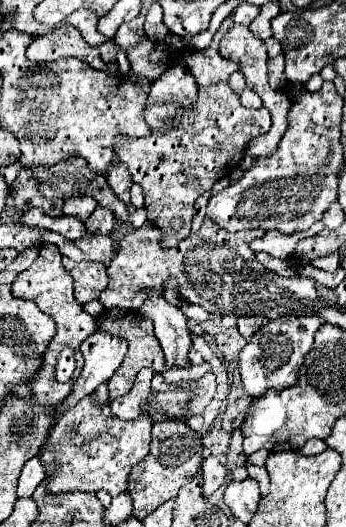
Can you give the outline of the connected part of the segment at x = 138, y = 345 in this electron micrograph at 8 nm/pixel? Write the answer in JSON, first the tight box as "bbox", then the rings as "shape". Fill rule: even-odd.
{"bbox":[96,309,166,399],"shape":[[[106,309],[96,319],[96,325],[98,325],[100,331],[118,335],[118,337],[122,337],[122,339],[128,341],[128,353],[126,353],[122,365],[116,369],[114,377],[106,383],[108,385],[108,391],[110,391],[110,399],[116,399],[116,397],[126,395],[132,389],[134,379],[136,379],[136,375],[138,375],[140,369],[150,367],[156,373],[162,373],[164,371],[164,367],[166,367],[164,353],[162,353],[162,347],[158,345],[158,339],[154,337],[154,325],[152,325],[152,321],[148,317],[142,317],[142,313],[130,311],[130,309]]]}

